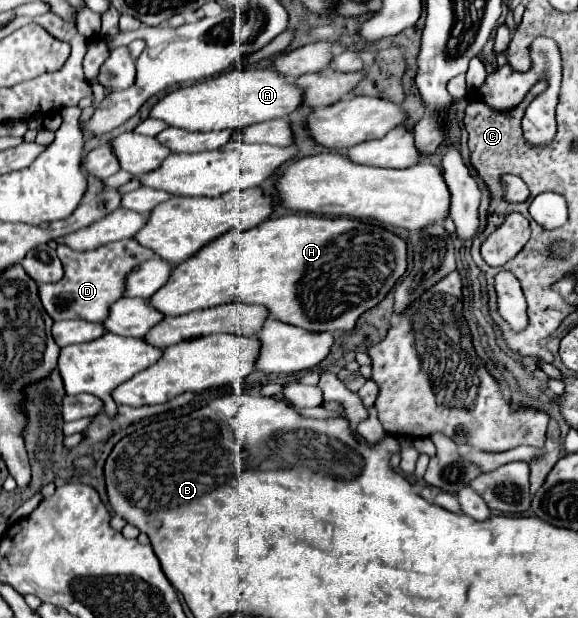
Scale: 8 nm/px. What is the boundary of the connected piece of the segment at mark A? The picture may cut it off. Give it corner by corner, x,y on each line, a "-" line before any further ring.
267,68
231,70
211,76
197,84
177,88
165,94
149,112
149,118
163,120
167,126
195,132
211,130
243,130
263,120
285,118
301,104
301,90
287,78

